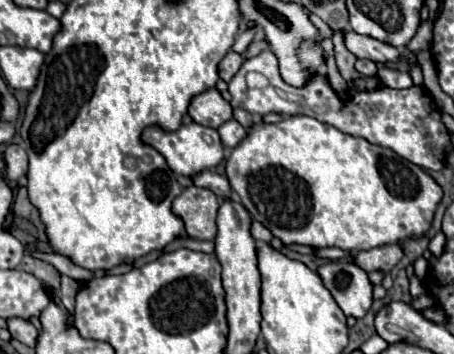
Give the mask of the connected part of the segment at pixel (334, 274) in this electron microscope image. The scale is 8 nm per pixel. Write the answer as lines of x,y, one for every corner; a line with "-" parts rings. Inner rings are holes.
337,260
323,264
317,274
347,316
363,318
367,314
373,302
373,286
365,270
353,266
353,262

